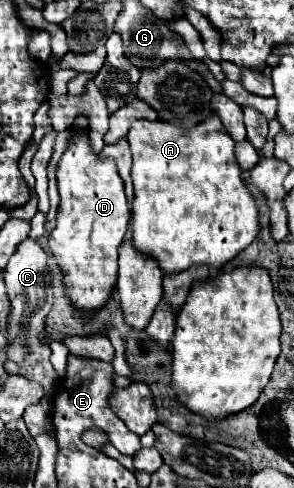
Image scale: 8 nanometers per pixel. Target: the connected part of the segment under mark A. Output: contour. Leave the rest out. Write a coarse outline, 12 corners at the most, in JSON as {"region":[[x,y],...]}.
{"region":[[132,123],[132,243],[164,275],[258,235],[236,143]]}

